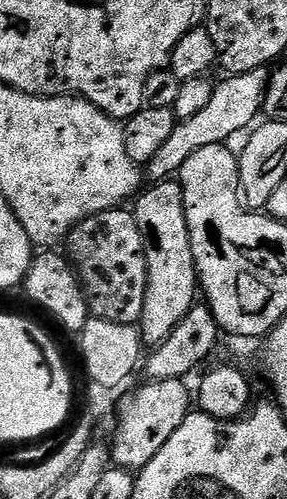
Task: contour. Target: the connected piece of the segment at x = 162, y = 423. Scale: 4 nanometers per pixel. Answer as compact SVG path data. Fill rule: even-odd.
M153 380L143 382L136 392L128 391L126 396L117 404L117 412L119 408L119 421L115 424L115 445L110 445L109 454L118 467L128 470L141 470L150 460L152 460L161 450L161 446L165 446L165 442L169 442L169 438L173 438L173 434L177 434L177 426L181 426L181 422L185 422L187 413L193 408L193 392L186 388L183 380Z

